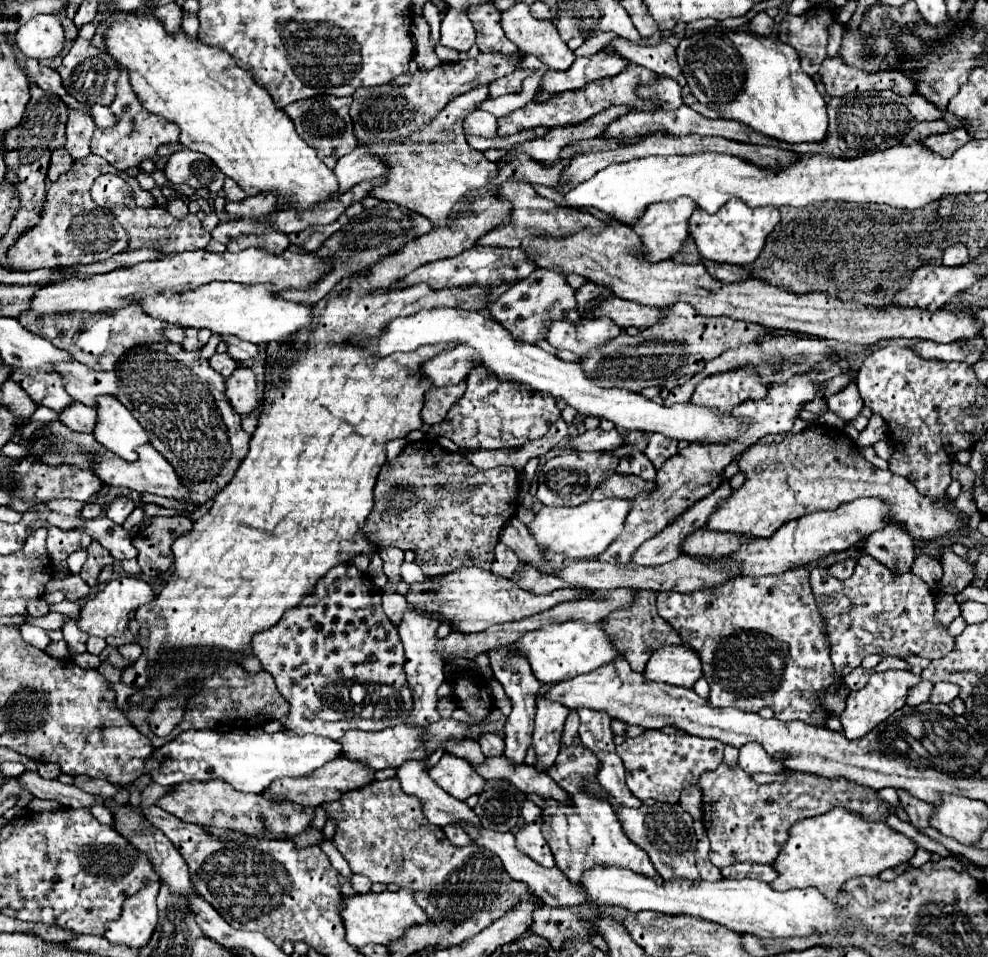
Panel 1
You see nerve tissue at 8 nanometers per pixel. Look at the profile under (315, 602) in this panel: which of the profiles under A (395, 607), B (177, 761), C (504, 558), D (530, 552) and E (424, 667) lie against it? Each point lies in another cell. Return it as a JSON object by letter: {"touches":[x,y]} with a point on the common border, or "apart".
{"A":{"touches":[385,612]},"B":{"touches":[310,734]},"C":"apart","D":"apart","E":{"touches":[405,673]}}

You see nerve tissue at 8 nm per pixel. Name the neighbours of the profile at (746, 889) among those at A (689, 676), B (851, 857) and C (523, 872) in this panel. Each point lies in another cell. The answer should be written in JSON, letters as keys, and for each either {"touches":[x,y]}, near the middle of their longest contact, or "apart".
{"A":"apart","B":{"touches":[801,888]},"C":{"touches":[584,894]}}

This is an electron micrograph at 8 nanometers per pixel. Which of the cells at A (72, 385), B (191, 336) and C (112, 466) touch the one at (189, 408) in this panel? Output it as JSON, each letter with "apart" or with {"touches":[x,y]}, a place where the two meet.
{"A":{"touches":[118,382]},"B":{"touches":[189,350]},"C":{"touches":[172,468]}}

